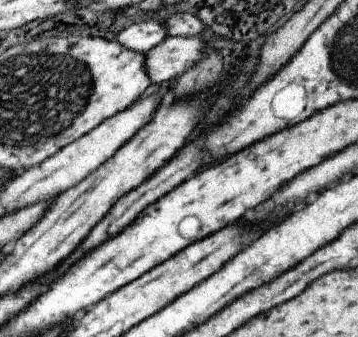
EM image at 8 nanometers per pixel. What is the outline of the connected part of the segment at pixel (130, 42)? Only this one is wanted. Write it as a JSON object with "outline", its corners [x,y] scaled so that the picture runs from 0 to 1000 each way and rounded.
{"outline":[[[458,53],[447,56],[447,62],[422,56],[411,62],[399,59],[391,68],[372,68],[332,95],[324,122],[366,151],[408,160],[422,142],[444,134],[469,107],[464,74],[453,68],[453,59]]]}

